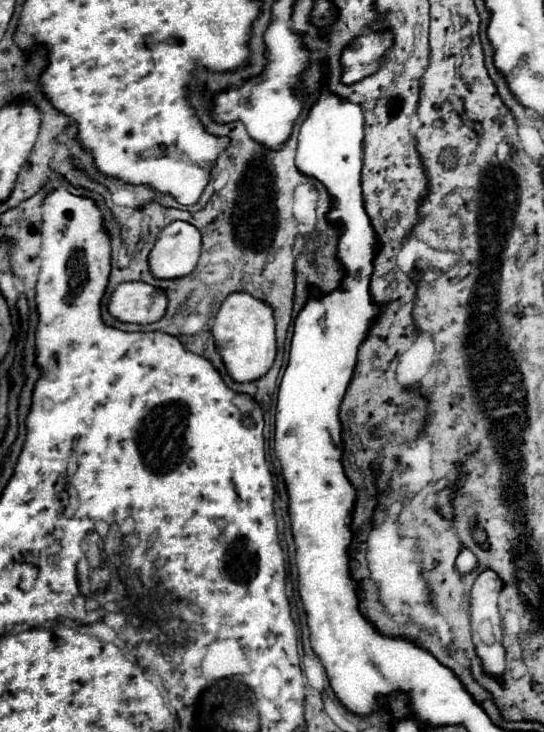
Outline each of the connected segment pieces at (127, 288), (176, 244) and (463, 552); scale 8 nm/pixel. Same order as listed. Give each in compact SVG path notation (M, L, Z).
M136 281L120 283L108 297L108 313L122 323L154 323L166 311L164 291Z
M174 221L162 229L160 239L156 239L148 265L156 279L180 279L194 271L200 257L200 231L186 223Z
M462 547L462 549L460 549L460 553L458 553L458 557L456 557L454 569L456 569L458 573L466 575L466 573L470 573L470 571L472 571L476 565L478 565L476 555L474 555L474 553L472 553L468 547Z

